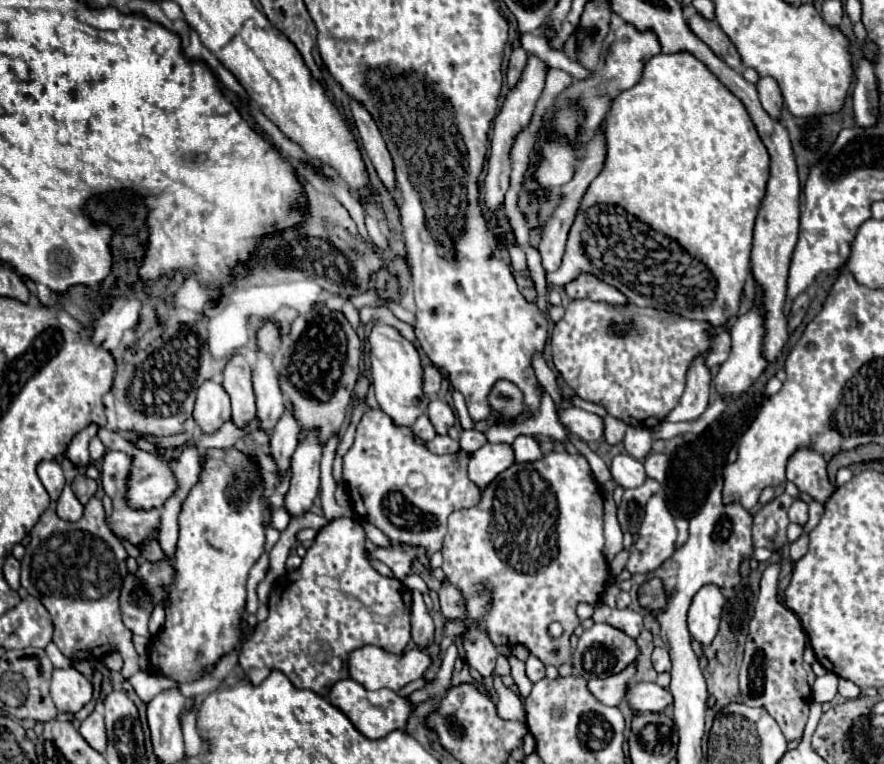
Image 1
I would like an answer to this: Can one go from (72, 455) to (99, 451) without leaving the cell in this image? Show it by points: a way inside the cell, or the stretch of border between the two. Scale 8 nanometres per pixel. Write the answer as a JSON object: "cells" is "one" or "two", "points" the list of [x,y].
{"cells":"two","points":[[90,462],[89,443],[91,442],[91,439],[93,439],[93,437],[97,436]]}

